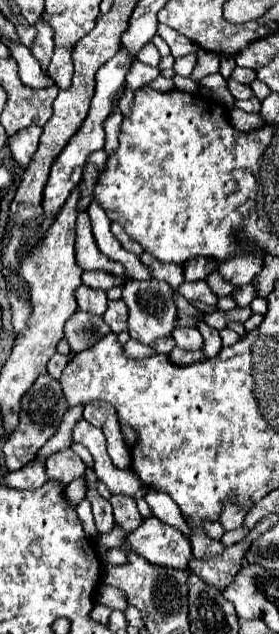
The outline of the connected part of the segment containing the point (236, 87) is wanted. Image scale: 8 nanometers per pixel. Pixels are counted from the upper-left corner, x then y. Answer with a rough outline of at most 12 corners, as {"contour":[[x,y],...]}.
{"contour":[[228,80],[228,90],[236,100],[252,98],[252,90],[246,84]]}

